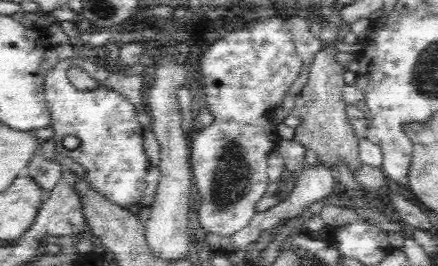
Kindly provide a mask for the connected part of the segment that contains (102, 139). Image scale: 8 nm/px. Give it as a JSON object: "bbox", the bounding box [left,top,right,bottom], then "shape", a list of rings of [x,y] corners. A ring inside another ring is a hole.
{"bbox":[45,59,149,209],"shape":[[[67,59],[53,67],[53,71],[45,77],[45,97],[49,101],[49,111],[53,119],[53,139],[57,153],[63,157],[71,157],[85,169],[81,181],[89,185],[91,195],[99,195],[105,201],[127,209],[129,205],[141,205],[141,199],[147,191],[147,173],[149,159],[145,155],[141,135],[145,133],[137,121],[137,109],[133,109],[125,97],[119,97],[115,91],[109,91],[103,83],[109,77],[105,67],[89,63],[87,59]],[[71,67],[83,69],[93,81],[97,81],[95,89],[77,89],[67,79],[67,71]],[[67,135],[75,135],[79,139],[79,147],[69,151],[63,147],[63,139]]]}

